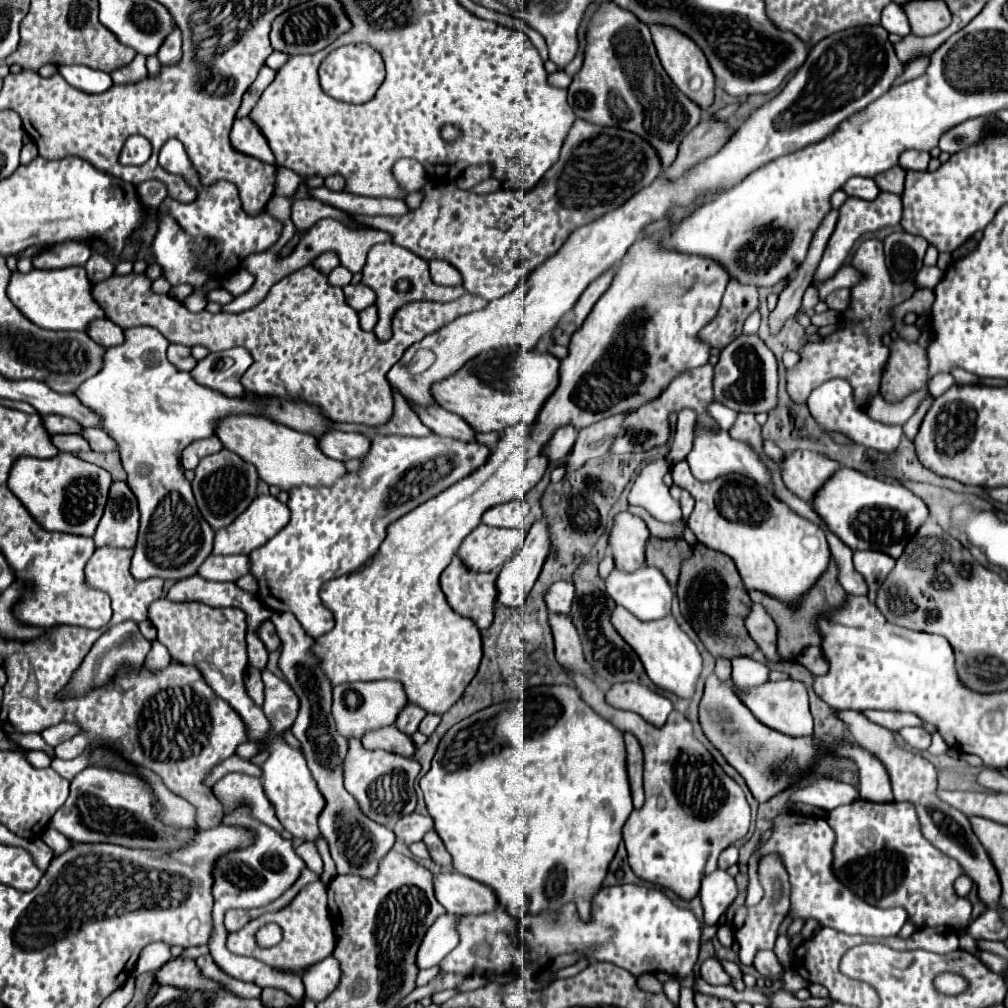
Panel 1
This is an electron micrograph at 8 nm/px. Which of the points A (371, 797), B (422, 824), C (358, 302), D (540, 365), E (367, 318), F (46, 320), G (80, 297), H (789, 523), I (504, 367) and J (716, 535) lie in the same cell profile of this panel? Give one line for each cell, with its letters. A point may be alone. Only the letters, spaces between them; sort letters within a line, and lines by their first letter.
A
B
C
D I
E
F G
H J

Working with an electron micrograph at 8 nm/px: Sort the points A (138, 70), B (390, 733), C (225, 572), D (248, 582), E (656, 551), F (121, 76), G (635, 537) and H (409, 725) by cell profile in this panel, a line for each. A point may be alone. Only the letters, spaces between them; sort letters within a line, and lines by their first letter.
A F
B
C
D
E
G
H

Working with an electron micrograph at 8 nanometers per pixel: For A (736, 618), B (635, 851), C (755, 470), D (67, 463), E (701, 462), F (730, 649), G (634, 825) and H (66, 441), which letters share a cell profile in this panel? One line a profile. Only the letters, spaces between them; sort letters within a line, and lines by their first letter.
A F
B G
C E
D
H

